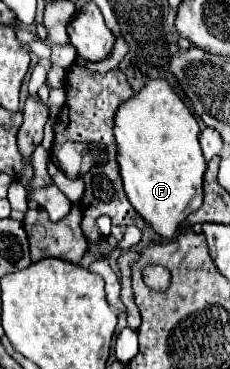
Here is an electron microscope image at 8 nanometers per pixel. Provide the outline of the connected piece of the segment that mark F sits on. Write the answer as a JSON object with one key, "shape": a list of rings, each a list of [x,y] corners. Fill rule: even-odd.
{"shape":[[[150,80],[132,100],[124,102],[114,118],[114,136],[118,142],[118,164],[124,180],[124,190],[134,210],[148,222],[148,226],[162,238],[172,238],[178,226],[202,206],[202,178],[207,162],[198,142],[198,122],[188,106],[164,80]]]}

